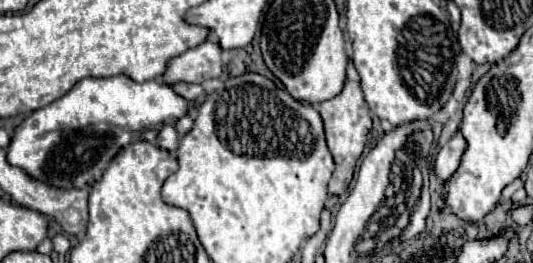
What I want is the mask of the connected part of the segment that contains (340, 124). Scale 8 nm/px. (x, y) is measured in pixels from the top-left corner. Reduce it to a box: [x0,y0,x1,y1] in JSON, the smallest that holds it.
[317,79,373,195]

